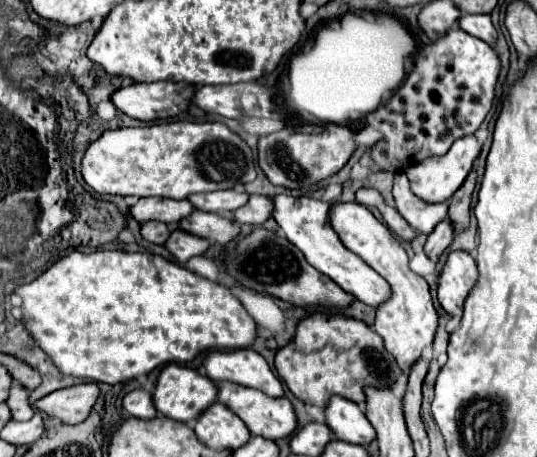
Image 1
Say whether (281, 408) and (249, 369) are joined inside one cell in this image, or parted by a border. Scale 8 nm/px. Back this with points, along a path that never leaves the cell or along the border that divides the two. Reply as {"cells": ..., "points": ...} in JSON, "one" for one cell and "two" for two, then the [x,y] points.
{"cells":"two","points":[[215,382],[232,381],[245,387],[258,389],[272,398],[284,396]]}

